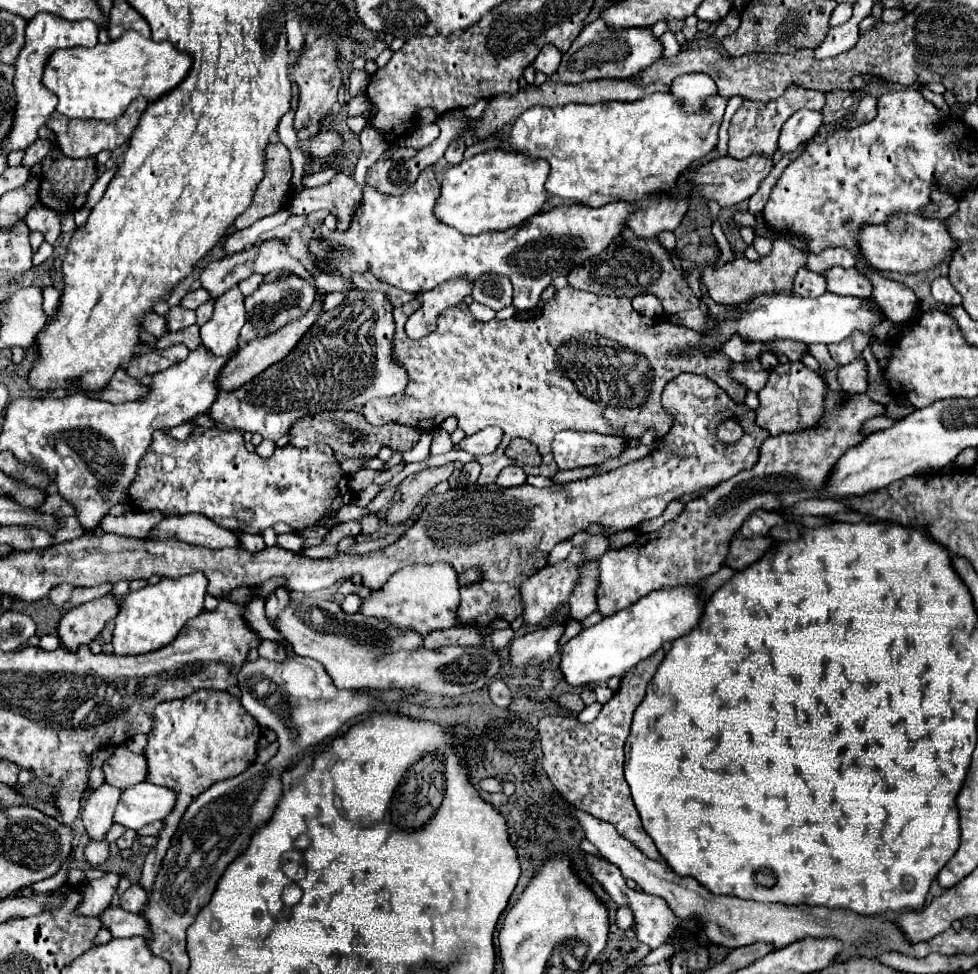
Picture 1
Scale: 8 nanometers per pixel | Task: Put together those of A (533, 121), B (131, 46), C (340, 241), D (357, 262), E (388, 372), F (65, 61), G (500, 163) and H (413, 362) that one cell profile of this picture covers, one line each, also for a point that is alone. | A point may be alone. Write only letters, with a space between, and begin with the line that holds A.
A
B F
C D
E
G
H

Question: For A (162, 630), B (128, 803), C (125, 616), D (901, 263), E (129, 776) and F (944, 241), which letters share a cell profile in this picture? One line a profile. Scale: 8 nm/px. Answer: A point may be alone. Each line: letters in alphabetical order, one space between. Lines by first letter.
A C
B
D F
E

